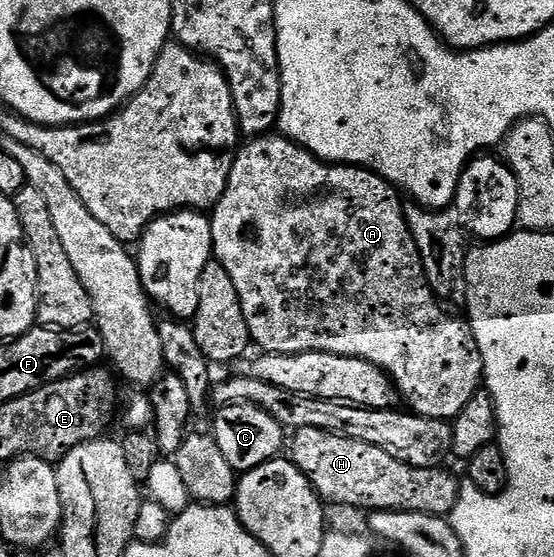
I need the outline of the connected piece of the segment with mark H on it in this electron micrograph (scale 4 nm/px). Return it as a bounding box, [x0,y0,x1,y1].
[288,427,458,517]

